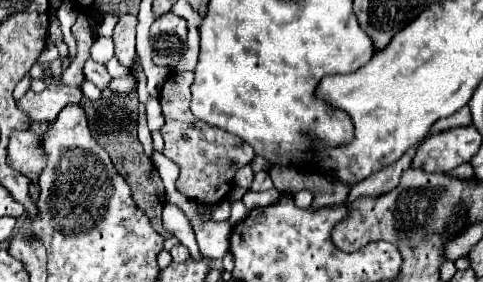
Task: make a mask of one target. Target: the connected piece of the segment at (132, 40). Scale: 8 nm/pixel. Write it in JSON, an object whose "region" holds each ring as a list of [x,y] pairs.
{"region":[[[122,16],[114,28],[112,42],[116,46],[116,58],[122,66],[132,68],[132,58],[136,54],[136,16]]]}

